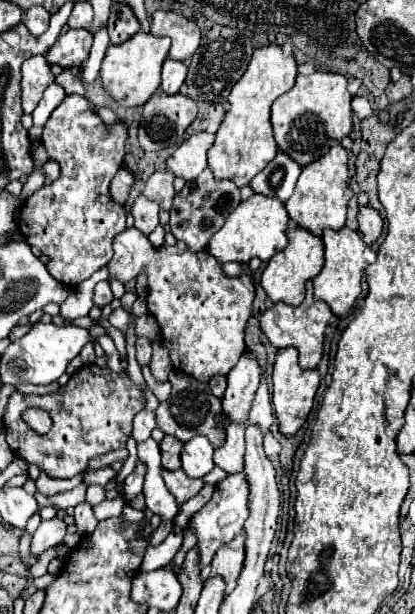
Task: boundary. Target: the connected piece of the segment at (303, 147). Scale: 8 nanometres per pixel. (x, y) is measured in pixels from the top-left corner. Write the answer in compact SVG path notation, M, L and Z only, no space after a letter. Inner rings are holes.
M314 72L310 76L298 76L296 84L290 92L282 94L270 108L270 122L274 130L274 140L278 144L278 150L286 152L298 166L306 166L314 160L318 160L322 154L328 152L330 142L336 138L344 138L352 132L352 108L350 100L352 96L346 90L348 80L342 74L330 74L330 72Z

